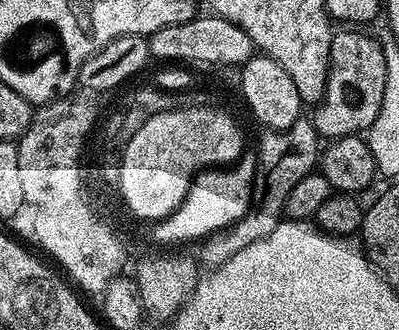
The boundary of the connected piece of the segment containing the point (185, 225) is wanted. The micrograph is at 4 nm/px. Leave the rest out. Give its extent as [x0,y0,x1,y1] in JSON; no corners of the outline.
[151,149,258,245]

